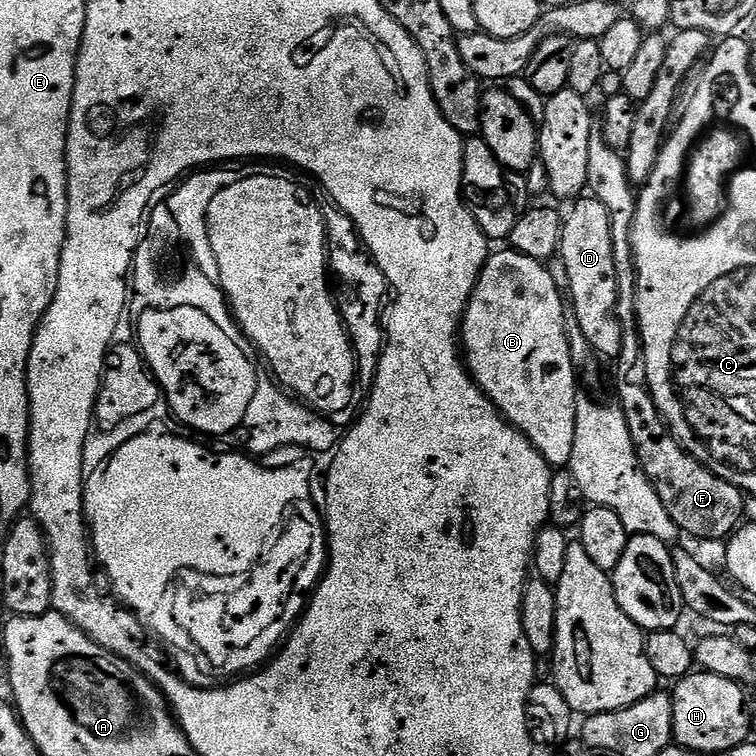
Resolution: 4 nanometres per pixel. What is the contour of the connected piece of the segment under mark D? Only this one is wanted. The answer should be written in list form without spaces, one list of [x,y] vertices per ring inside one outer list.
[[[577,199],[571,205],[572,213],[563,217],[558,255],[566,262],[570,284],[568,296],[586,342],[597,357],[616,358],[622,350],[622,326],[616,313],[618,278],[614,274],[614,242],[610,214],[606,214],[606,206],[602,206],[600,200],[584,199]]]

